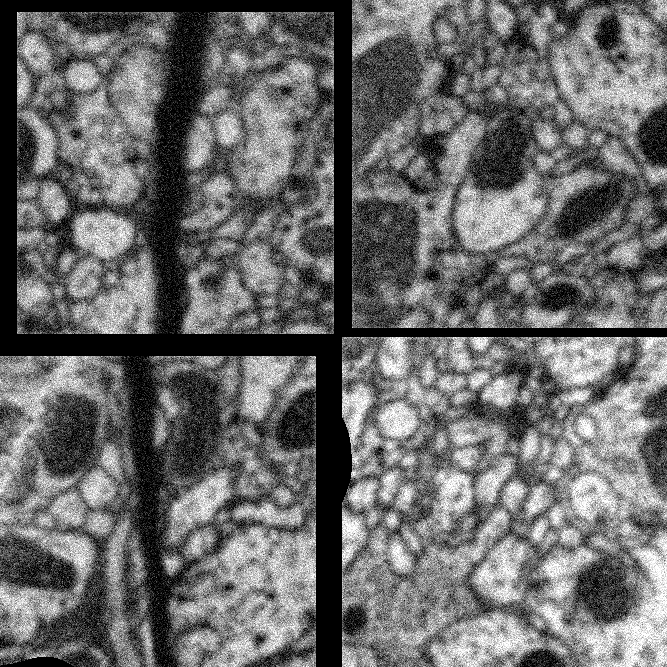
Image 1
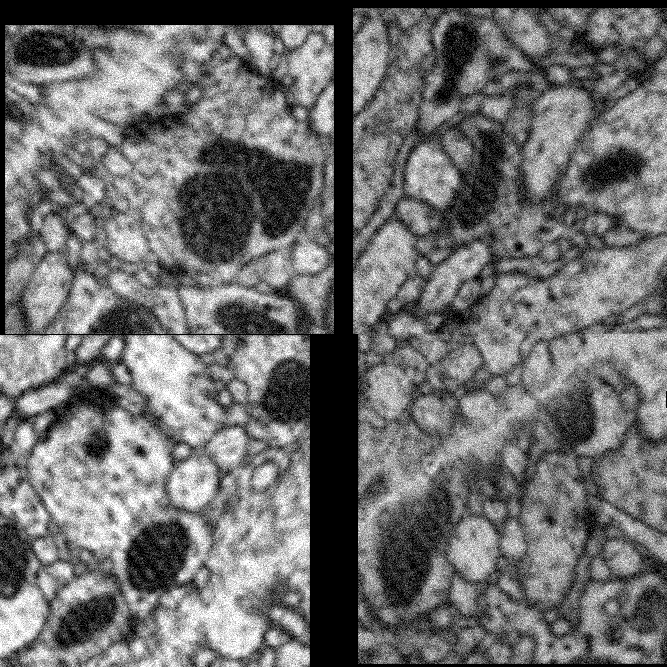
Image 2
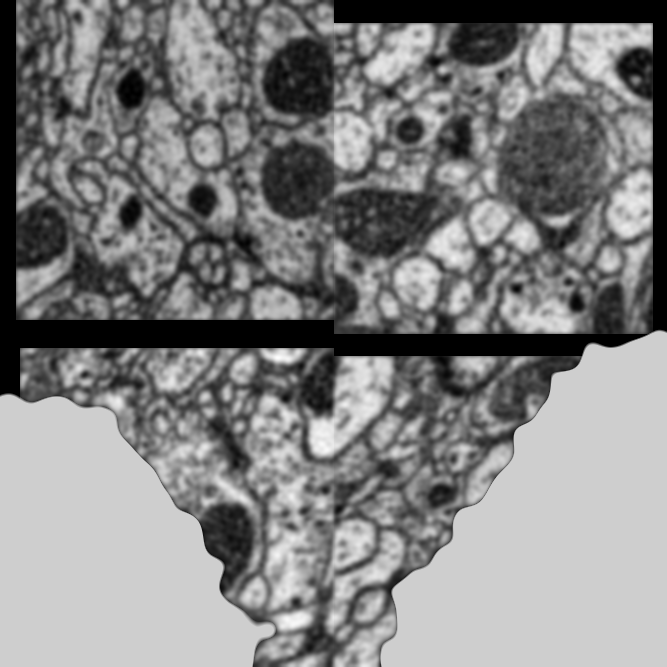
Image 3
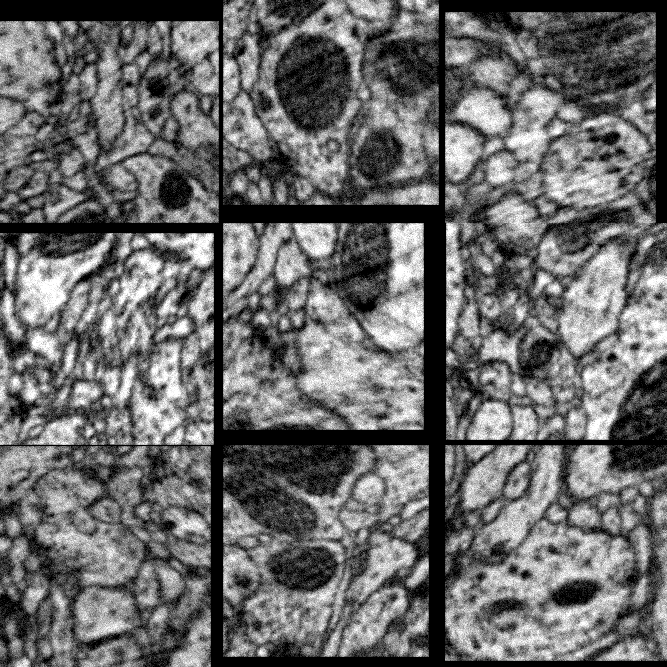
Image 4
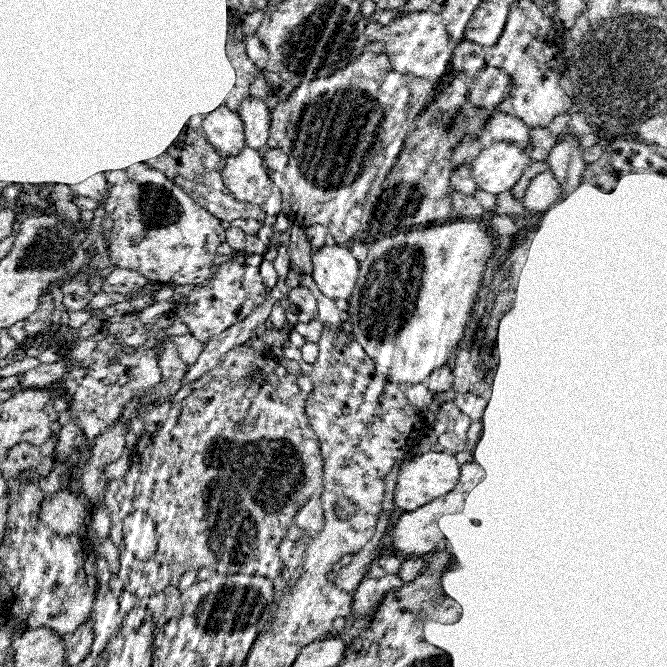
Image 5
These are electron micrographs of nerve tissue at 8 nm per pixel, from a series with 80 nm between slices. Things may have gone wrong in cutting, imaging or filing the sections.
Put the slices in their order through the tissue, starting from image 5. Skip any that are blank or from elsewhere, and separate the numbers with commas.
5, 4, 3, 1, 2

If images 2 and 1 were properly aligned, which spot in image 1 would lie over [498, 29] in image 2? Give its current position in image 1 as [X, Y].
[249, 270]

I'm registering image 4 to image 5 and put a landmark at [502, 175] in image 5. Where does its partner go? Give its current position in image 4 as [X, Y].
[457, 154]

